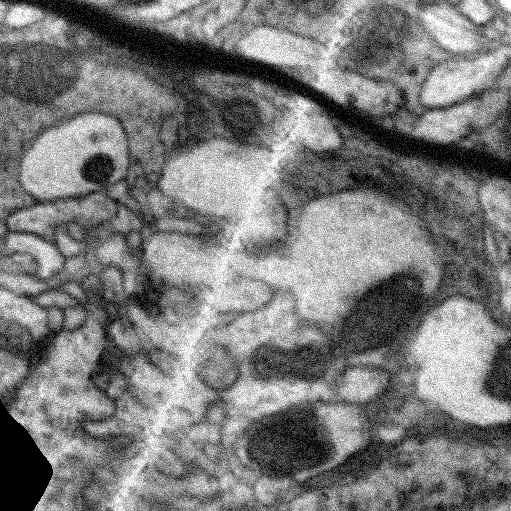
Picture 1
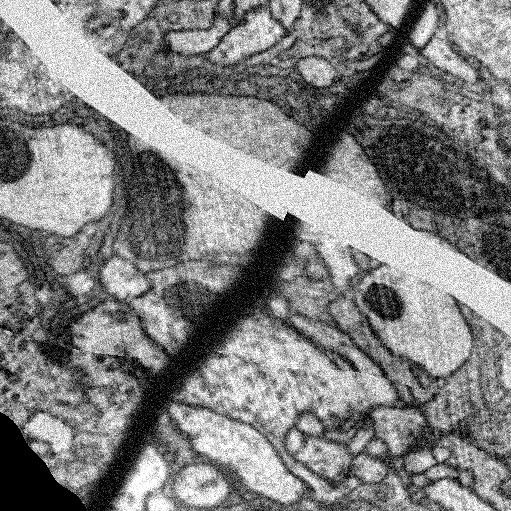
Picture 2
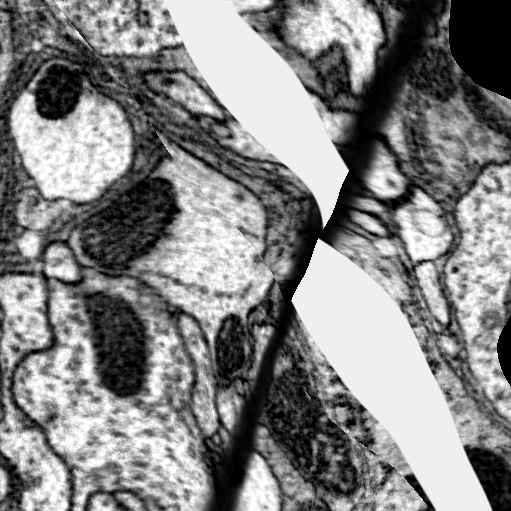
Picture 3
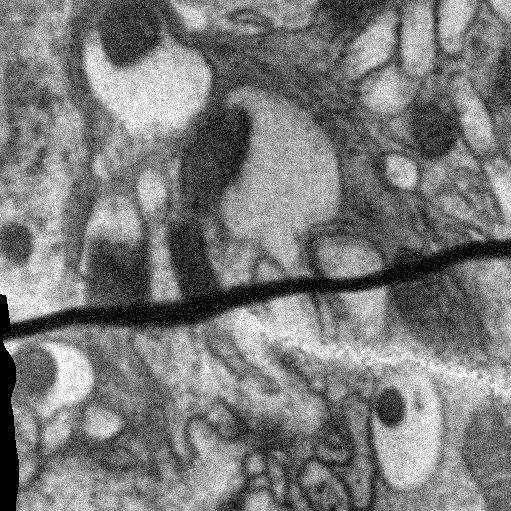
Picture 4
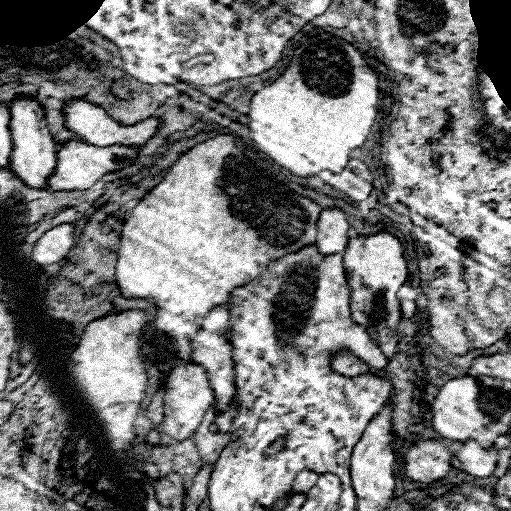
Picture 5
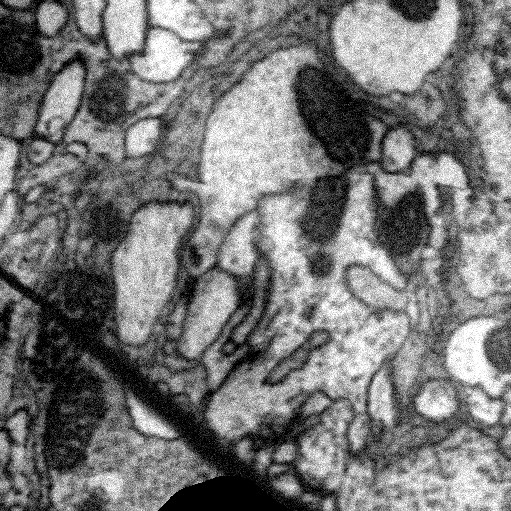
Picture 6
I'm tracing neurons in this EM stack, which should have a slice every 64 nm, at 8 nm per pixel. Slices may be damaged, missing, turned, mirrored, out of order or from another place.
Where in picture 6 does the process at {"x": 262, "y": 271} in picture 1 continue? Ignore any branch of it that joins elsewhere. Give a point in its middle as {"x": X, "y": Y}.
{"x": 284, "y": 132}

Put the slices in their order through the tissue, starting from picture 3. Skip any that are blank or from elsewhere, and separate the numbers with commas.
3, 2, 5, 6, 4, 1

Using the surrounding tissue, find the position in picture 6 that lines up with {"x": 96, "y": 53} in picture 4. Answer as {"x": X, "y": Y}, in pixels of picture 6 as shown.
{"x": 446, "y": 4}

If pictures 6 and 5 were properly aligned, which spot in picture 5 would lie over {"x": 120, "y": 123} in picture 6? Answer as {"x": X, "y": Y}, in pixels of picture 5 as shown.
{"x": 28, "y": 233}

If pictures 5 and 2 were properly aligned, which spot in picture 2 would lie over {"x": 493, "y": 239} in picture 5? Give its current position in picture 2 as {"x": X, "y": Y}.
{"x": 44, "y": 401}

